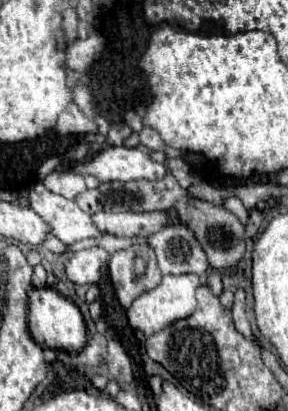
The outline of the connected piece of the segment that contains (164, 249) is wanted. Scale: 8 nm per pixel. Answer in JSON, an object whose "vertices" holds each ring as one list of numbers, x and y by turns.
{"vertices":[[176,224,176,226,166,226,166,228,158,230,158,232,152,234,152,236,146,236,146,238,142,238,142,236,116,238,116,236,108,234,108,238,100,238,100,242,92,242,92,238,90,238,90,240,80,240,80,242,76,242,76,244,70,246,70,252,80,252,80,250,90,248,90,246,96,246,96,244,104,246,110,254,114,254,114,252,118,252,118,250,126,250,126,248,132,246,132,244,148,244,148,246,152,246,154,252,156,252,158,266,160,266,160,272,162,272,162,274,186,274,186,272,192,272,192,274,204,276,206,270,208,270,208,260,206,260,204,250,200,250,200,246,198,246,194,234,192,234,186,226,180,226,180,224]]}

